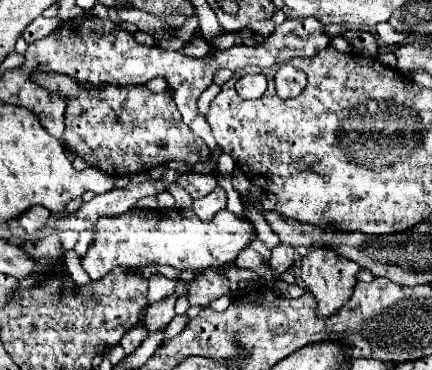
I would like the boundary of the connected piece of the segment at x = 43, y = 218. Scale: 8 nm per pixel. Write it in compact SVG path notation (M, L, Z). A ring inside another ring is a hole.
M34 205L32 209L24 211L20 217L18 217L18 223L26 229L26 233L34 233L42 227L46 227L48 223L48 217L50 217L50 211L40 207L40 205Z

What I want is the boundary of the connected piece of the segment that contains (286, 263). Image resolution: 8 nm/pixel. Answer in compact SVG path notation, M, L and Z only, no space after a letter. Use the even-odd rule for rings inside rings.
M280 243L272 249L272 257L270 257L270 267L274 271L274 275L282 275L290 265L294 263L294 247Z

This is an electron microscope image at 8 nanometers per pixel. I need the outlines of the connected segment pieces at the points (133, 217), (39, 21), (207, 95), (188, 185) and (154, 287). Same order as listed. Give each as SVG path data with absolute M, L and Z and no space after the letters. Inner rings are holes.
M130 209L118 217L102 217L96 223L96 237L82 257L82 267L92 281L110 269L124 265L142 269L148 265L168 265L180 271L200 271L210 265L232 265L240 249L252 241L254 227L222 209L212 221L200 221L192 209Z
M40 15L40 17L36 17L36 21L32 21L32 23L28 25L28 29L26 29L22 35L24 35L26 43L32 43L32 41L36 41L36 39L42 39L42 37L54 33L60 23L62 23L60 17L48 19L48 17L42 17L42 15Z
M212 83L210 87L208 87L199 97L197 101L197 106L201 114L204 116L209 111L211 101L218 95L221 91L221 86L217 85L216 83Z
M189 173L188 175L182 175L178 179L178 183L182 185L193 199L199 199L208 195L210 191L214 191L214 187L218 185L216 179L211 174L201 173Z
M154 275L148 281L147 301L148 305L174 293L175 283L161 275Z

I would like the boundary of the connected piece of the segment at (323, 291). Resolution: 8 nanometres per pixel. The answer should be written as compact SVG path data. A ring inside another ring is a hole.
M322 245L322 247L308 247L308 255L302 259L302 281L306 283L308 291L318 299L318 315L328 317L332 315L336 309L340 309L340 305L344 305L352 293L352 285L356 283L356 273L360 271L360 265L350 261L350 259L342 259L334 249Z

